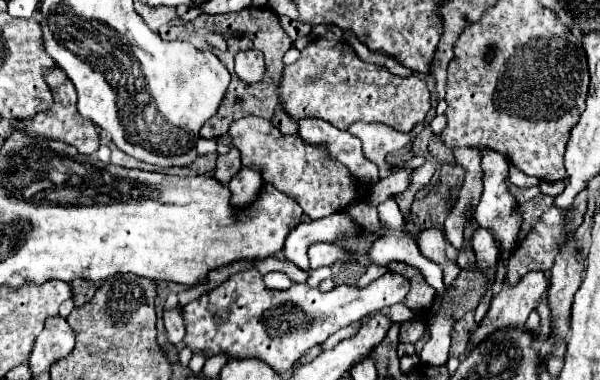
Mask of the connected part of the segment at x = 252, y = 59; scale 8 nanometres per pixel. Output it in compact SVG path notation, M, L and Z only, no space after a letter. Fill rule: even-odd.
M241 51L235 55L235 73L245 81L261 81L265 75L265 61L259 51Z

